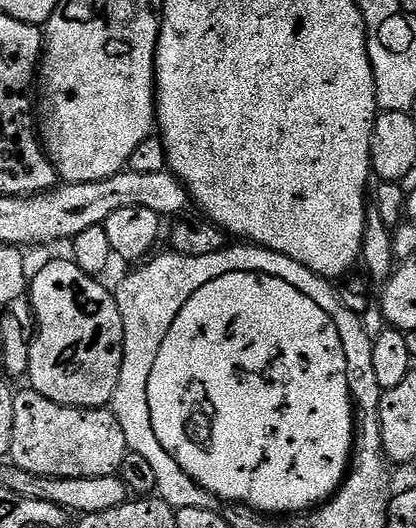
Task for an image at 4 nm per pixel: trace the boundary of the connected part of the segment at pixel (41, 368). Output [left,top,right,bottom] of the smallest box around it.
[26,259,125,409]

